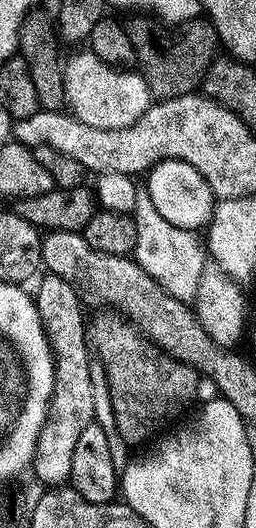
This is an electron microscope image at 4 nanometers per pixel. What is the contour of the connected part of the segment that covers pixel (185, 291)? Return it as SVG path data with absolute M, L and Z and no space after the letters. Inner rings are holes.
M145 188L138 189L131 217L137 229L137 243L132 257L141 265L143 272L150 274L164 290L171 292L171 296L186 304L192 303L200 277L207 267L205 246L197 235L200 233L184 224L178 224L174 219L166 218Z

